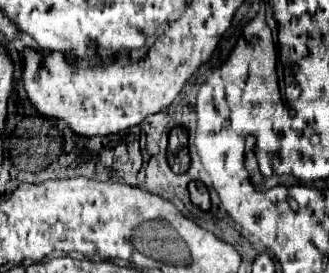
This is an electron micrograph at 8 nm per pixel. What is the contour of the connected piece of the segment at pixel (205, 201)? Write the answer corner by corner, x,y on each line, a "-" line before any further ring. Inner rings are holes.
192,182
190,184
190,200
200,208
200,210
210,210
210,198
208,190
202,182

